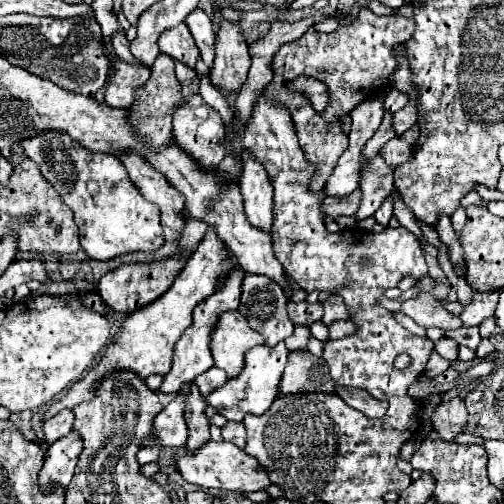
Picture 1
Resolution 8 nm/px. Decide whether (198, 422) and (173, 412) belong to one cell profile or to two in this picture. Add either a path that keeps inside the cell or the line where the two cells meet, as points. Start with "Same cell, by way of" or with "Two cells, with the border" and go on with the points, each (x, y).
Two cells, with the border (185, 447), (188, 440), (188, 427), (186, 427), (185, 420), (185, 404), (189, 393), (189, 384)

